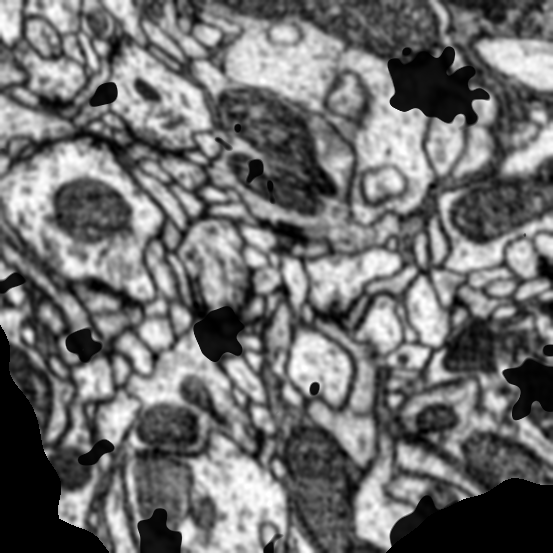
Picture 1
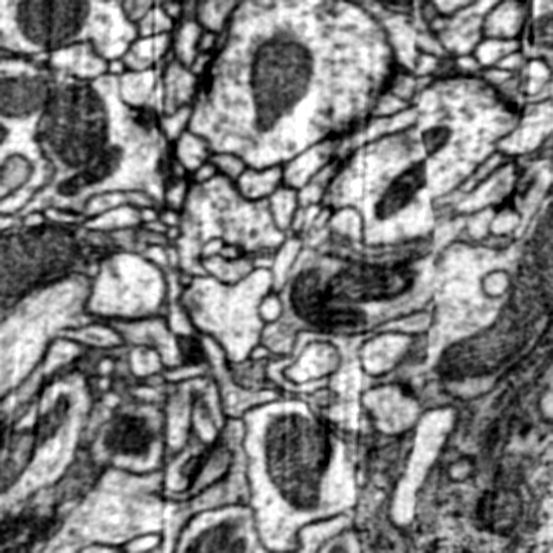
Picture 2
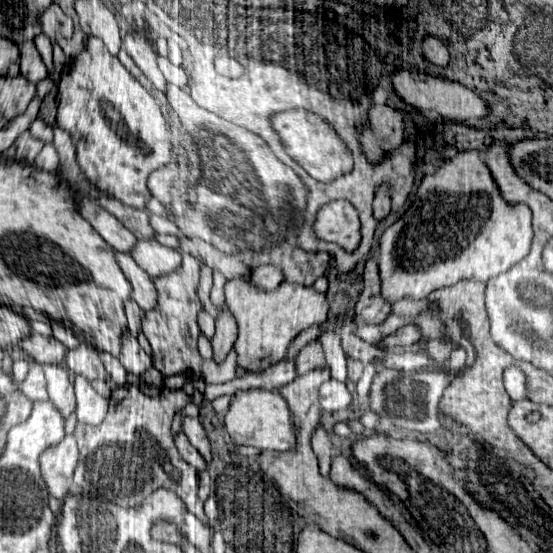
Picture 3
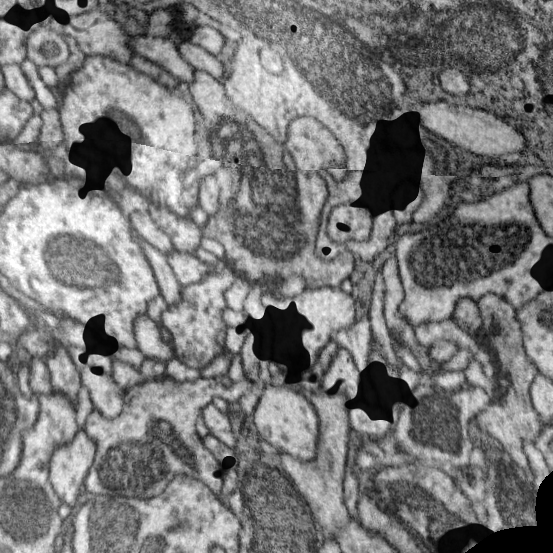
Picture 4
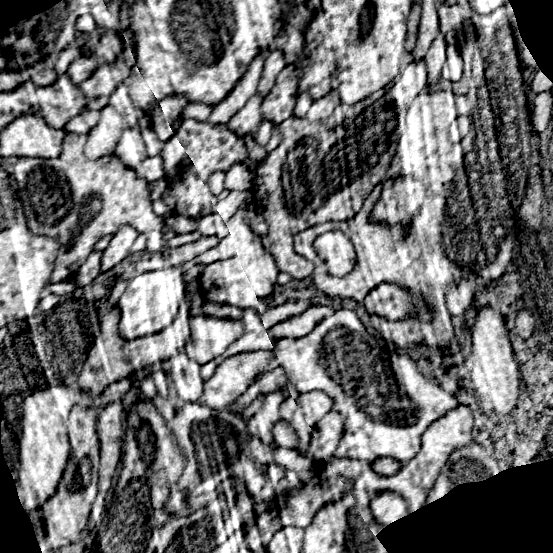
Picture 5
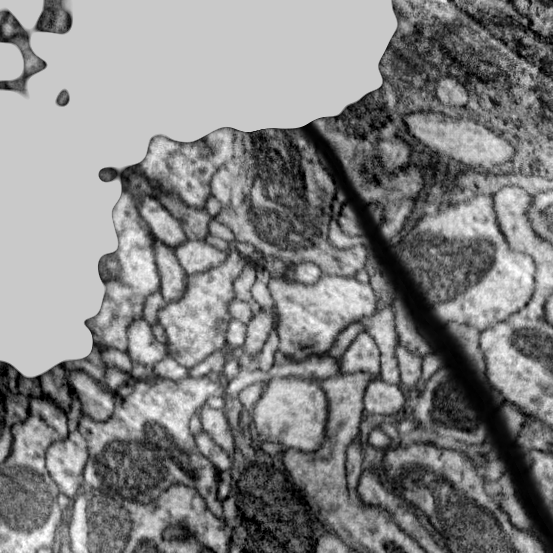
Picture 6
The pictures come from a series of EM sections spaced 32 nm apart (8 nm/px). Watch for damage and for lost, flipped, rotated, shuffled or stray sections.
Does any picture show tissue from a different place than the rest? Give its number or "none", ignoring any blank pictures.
none

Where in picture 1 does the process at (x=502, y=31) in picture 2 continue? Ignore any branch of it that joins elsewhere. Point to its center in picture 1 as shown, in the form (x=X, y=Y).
(x=41, y=34)

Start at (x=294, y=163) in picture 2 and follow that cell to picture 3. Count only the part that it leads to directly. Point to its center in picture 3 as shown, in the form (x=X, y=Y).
(x=119, y=237)

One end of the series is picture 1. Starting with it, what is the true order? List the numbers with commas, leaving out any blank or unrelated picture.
1, 5, 4, 6, 3, 2

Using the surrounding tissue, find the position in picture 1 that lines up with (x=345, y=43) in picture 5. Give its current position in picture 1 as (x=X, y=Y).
(x=159, y=116)

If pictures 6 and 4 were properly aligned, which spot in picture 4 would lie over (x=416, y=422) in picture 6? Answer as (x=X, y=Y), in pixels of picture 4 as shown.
(x=402, y=444)

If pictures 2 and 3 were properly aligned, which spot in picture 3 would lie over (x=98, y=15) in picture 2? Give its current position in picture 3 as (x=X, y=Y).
(x=18, y=451)

